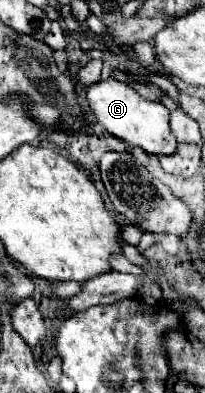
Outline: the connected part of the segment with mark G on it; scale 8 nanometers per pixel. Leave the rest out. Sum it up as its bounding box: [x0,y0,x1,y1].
[87,78,177,154]

